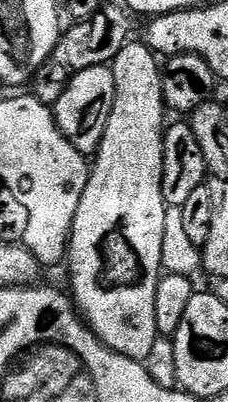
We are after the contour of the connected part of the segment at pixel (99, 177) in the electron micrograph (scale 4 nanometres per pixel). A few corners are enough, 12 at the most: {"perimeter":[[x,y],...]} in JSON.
{"perimeter":[[128,43],[69,233],[68,292],[111,351],[158,337],[158,54]]}

